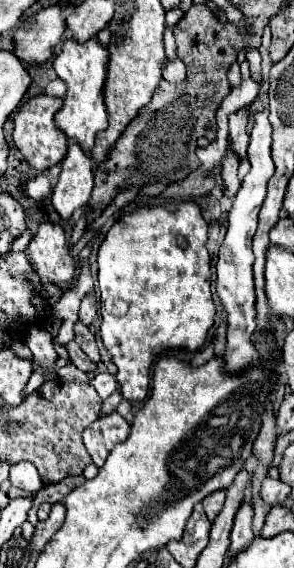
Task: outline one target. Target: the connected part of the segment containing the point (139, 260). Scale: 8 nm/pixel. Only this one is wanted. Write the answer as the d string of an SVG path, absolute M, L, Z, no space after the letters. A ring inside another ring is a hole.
M177 202L173 206L149 206L121 214L99 246L99 288L101 288L101 338L117 366L117 382L127 400L143 400L150 385L149 370L159 352L167 348L185 348L195 352L203 346L215 318L211 294L211 256L205 248L209 222L201 216L195 202ZM181 234L187 246L181 248L175 236Z

